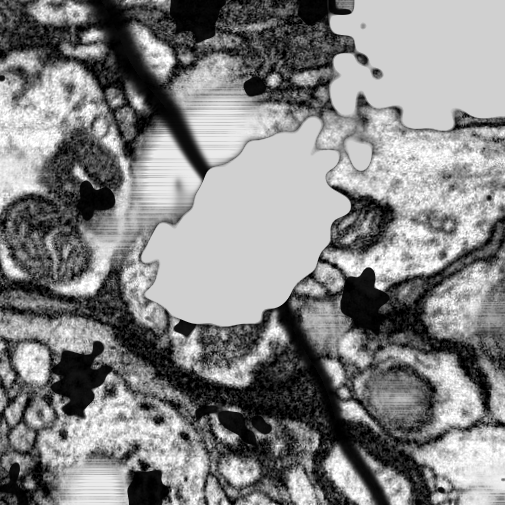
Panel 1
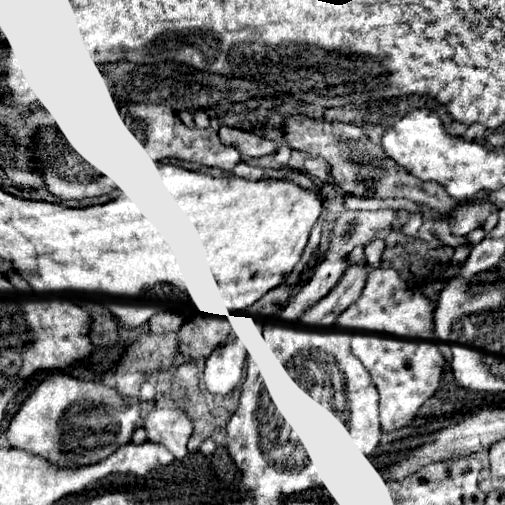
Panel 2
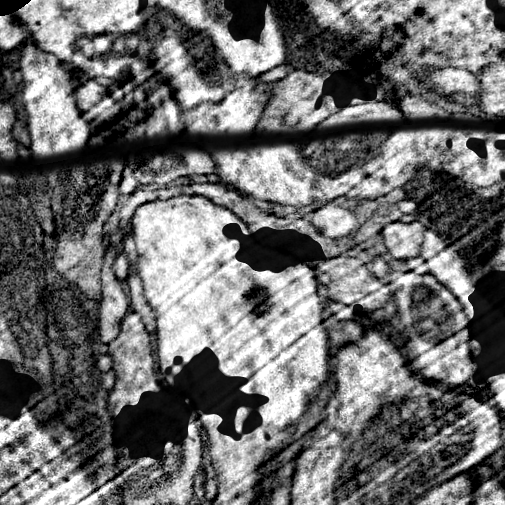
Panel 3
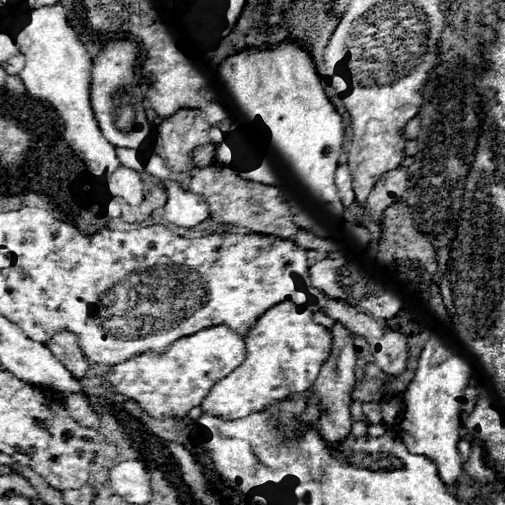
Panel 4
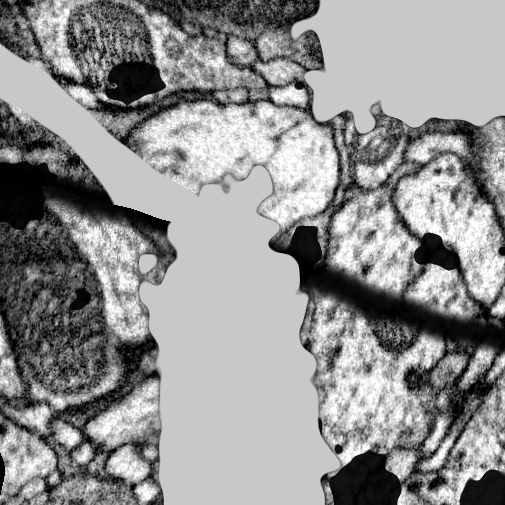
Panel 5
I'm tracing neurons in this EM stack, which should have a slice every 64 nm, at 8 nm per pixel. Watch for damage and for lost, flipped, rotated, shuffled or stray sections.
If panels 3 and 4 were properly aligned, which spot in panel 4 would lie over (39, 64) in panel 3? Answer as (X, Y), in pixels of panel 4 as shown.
(440, 456)

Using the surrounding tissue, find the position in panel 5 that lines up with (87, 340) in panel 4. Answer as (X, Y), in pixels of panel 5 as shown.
(420, 352)

